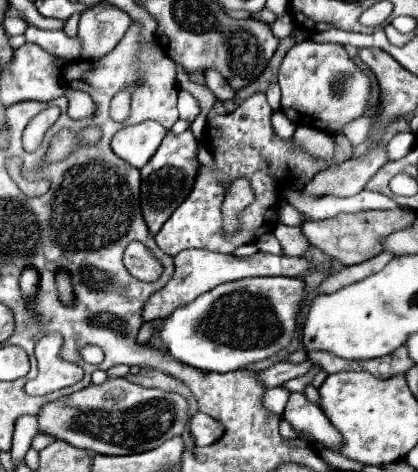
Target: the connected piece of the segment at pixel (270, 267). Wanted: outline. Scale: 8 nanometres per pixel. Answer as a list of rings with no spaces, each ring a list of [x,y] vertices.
[[[184,250],[174,256],[176,270],[168,284],[154,292],[144,308],[142,308],[142,320],[162,320],[168,316],[168,312],[176,310],[178,306],[184,306],[192,302],[196,296],[212,290],[216,284],[222,282],[232,282],[240,278],[250,278],[250,276],[300,276],[308,270],[308,262],[304,258],[288,258],[288,256],[274,256],[274,254],[264,254],[256,252],[252,256],[232,256],[232,254],[220,254],[220,252],[210,252],[210,250]]]

